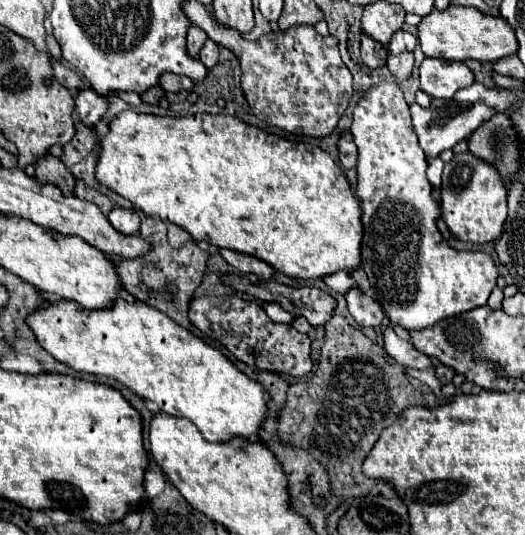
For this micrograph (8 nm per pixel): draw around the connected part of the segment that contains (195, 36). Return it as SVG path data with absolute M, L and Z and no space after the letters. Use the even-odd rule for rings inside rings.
M189 27L189 33L187 33L187 53L191 53L191 57L197 57L199 55L199 49L203 47L207 35L201 33L199 27Z

